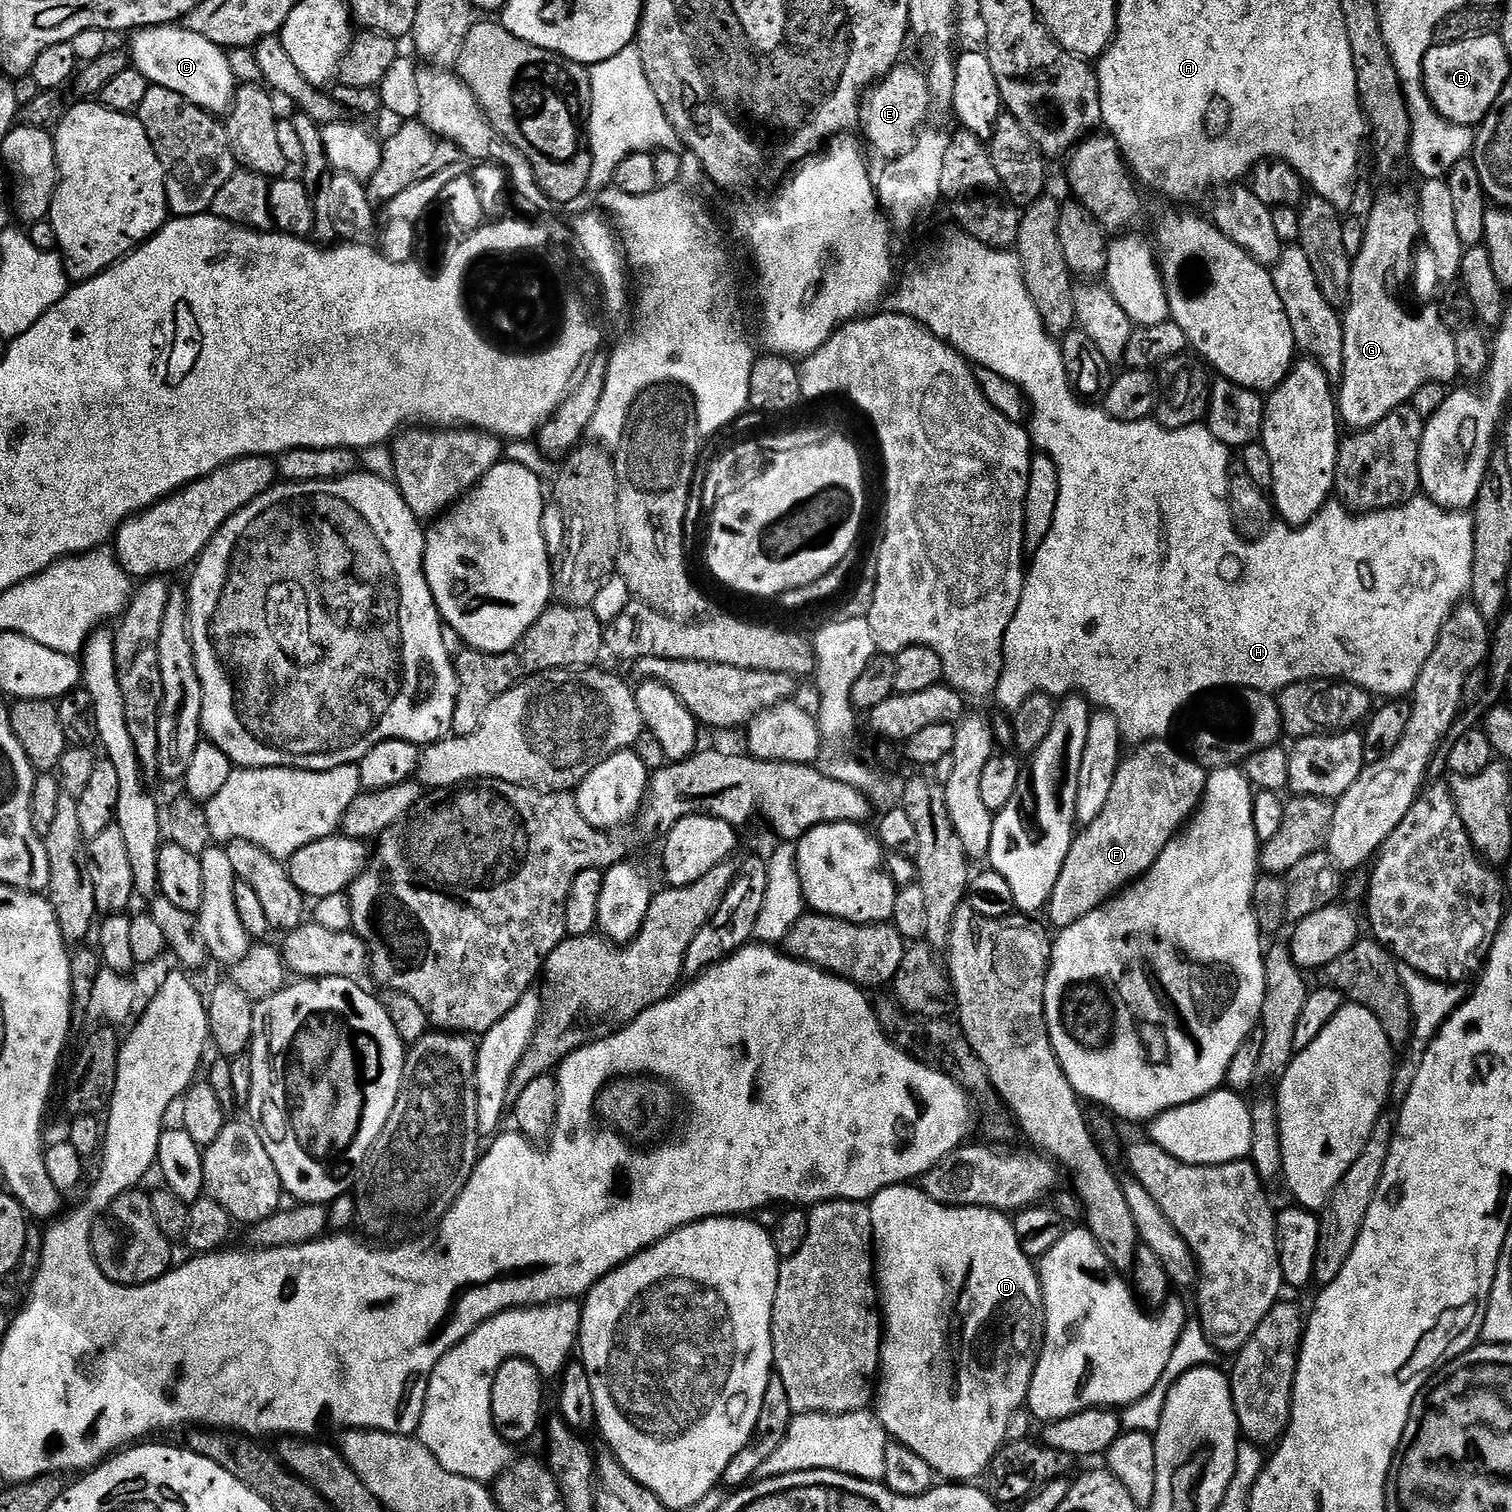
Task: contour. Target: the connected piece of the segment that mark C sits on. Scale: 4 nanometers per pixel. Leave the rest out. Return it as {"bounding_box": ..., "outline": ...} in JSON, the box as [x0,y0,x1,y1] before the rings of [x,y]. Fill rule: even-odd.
{"bounding_box":[130,26,238,114],"outline":[[[183,26],[146,28],[137,36],[140,37],[136,40],[136,49],[130,52],[130,60],[134,67],[153,85],[160,85],[169,88],[170,91],[186,94],[189,101],[208,113],[224,114],[231,109],[232,101],[236,99],[238,81],[232,73],[231,62],[225,49],[202,38],[202,34],[194,34],[189,28]]]}

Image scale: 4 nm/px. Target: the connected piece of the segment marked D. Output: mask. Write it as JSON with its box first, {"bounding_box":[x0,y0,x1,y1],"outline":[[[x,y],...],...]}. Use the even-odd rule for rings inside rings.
{"bounding_box":[867,1184,1044,1482],"outline":[[[895,1184],[872,1197],[867,1205],[874,1241],[874,1280],[878,1285],[878,1300],[882,1305],[882,1343],[880,1371],[874,1389],[874,1415],[895,1443],[903,1444],[925,1459],[937,1477],[948,1482],[972,1482],[975,1476],[989,1471],[998,1453],[1009,1439],[1008,1427],[1012,1415],[1025,1407],[1032,1372],[1036,1368],[1038,1342],[1044,1339],[1044,1305],[1040,1295],[1040,1277],[1022,1247],[1021,1237],[1007,1215],[994,1208],[959,1208],[934,1202],[923,1187]]]}

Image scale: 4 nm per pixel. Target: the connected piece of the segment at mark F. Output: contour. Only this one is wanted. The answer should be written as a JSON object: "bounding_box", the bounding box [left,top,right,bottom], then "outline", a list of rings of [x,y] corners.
{"bounding_box":[1046,739,1208,930],"outline":[[[1167,739],[1150,740],[1141,743],[1132,753],[1125,755],[1117,766],[1117,774],[1111,787],[1110,798],[1106,798],[1106,806],[1102,806],[1102,814],[1094,818],[1083,829],[1084,832],[1075,837],[1070,846],[1070,854],[1066,854],[1066,862],[1062,866],[1062,874],[1058,874],[1058,882],[1046,905],[1046,913],[1052,919],[1053,929],[1059,930],[1074,926],[1086,914],[1093,912],[1111,900],[1117,892],[1123,892],[1129,884],[1136,883],[1154,866],[1154,862],[1166,850],[1166,846],[1176,833],[1188,823],[1190,817],[1200,806],[1204,798],[1204,787],[1208,781],[1208,772],[1201,764],[1196,763],[1191,755],[1179,752],[1168,745]]]}

